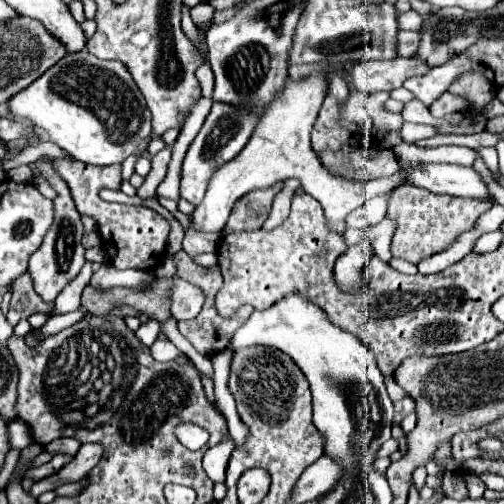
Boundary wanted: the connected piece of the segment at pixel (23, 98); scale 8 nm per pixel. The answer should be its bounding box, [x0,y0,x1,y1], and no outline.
[8,50,150,166]

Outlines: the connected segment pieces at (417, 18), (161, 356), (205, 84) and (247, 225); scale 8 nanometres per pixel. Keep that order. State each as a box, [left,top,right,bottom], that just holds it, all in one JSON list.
[[400,10,422,30],[150,332,180,362],[196,63,214,98],[224,182,282,234]]

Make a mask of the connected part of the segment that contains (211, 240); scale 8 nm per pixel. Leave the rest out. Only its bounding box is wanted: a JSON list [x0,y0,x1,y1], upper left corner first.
[184,228,222,258]

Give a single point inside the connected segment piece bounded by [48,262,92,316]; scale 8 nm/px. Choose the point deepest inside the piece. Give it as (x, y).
(69, 299)

